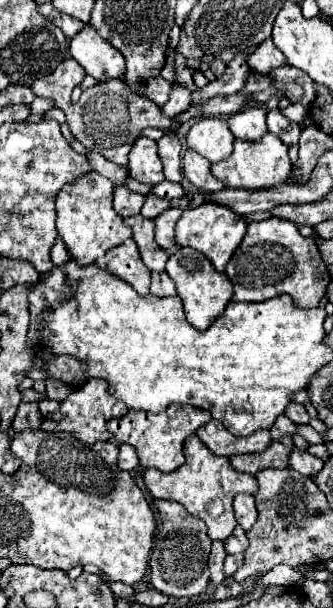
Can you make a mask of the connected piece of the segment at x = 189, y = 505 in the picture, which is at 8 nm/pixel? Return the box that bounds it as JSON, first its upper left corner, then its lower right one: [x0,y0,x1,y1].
[144,434,258,540]

